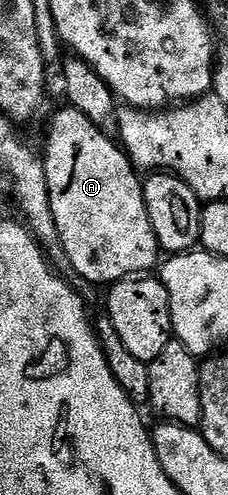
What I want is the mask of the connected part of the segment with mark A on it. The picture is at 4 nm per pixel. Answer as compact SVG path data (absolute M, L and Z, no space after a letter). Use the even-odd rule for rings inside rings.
M64 108L51 118L51 127L47 130L47 151L42 151L41 157L49 184L49 204L53 208L53 220L59 233L57 242L60 247L63 245L68 264L85 281L106 284L154 271L151 269L155 261L157 266L161 258L159 241L149 220L143 182L126 153L112 139L106 138L89 116Z

